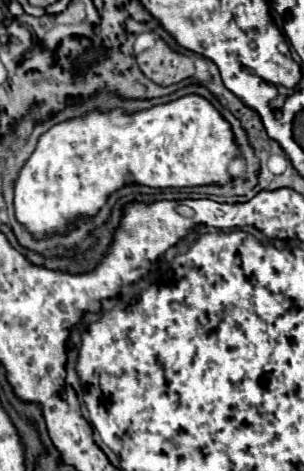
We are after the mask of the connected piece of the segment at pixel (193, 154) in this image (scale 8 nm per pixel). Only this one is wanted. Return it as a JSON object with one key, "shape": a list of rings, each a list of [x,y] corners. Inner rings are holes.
{"shape":[[[188,95],[134,115],[124,115],[122,111],[88,113],[82,119],[72,119],[56,125],[40,137],[34,155],[28,159],[16,181],[16,219],[34,237],[40,239],[54,231],[66,231],[68,221],[76,217],[90,217],[98,213],[108,195],[128,181],[148,187],[194,187],[208,183],[224,185],[226,181],[230,181],[228,163],[234,157],[236,145],[230,125],[206,99],[198,95]]]}

